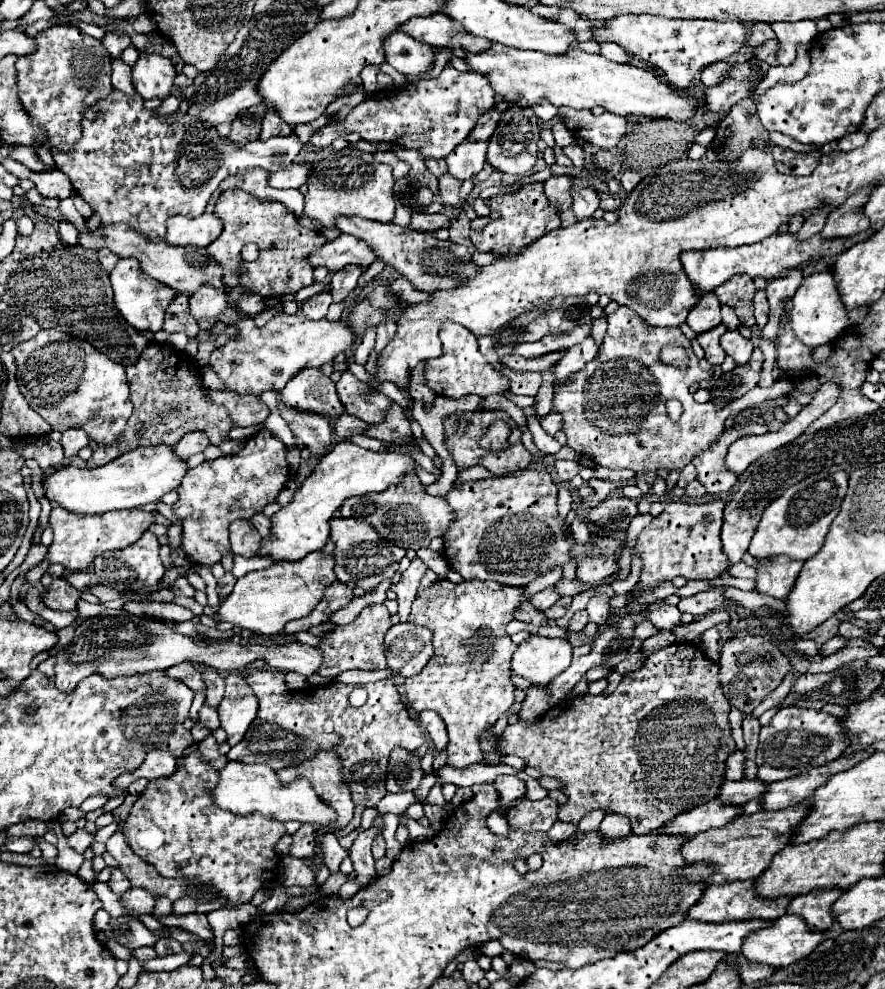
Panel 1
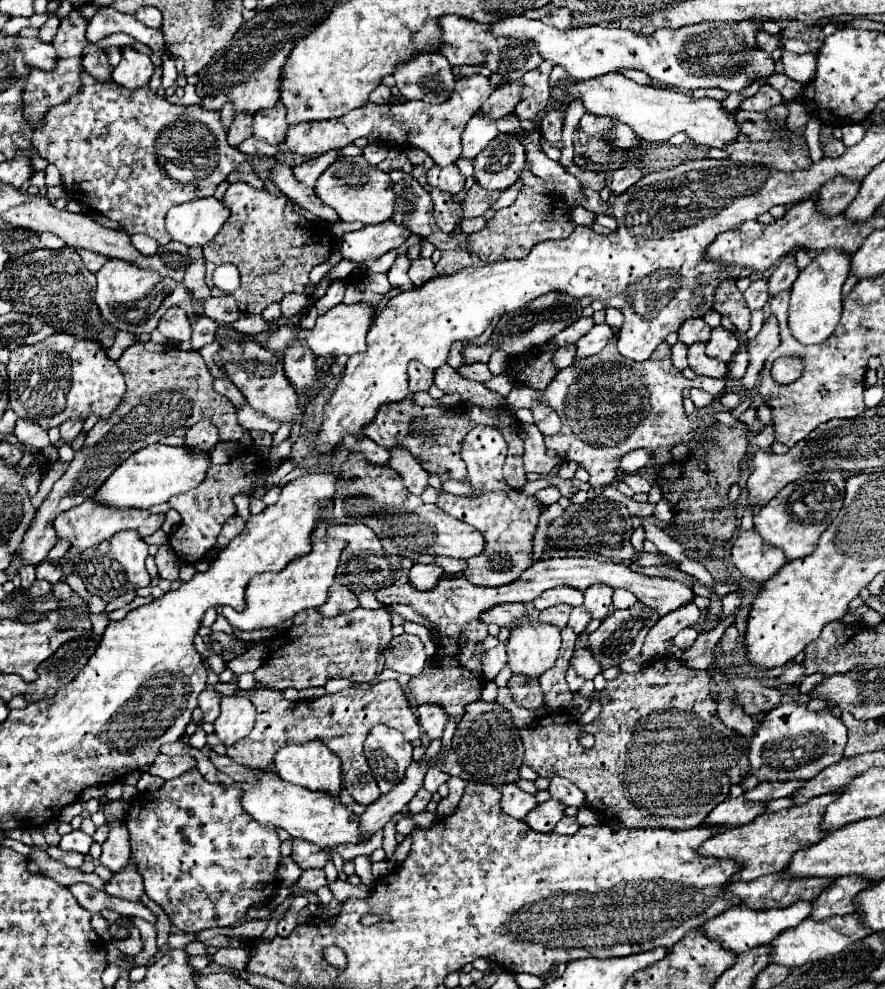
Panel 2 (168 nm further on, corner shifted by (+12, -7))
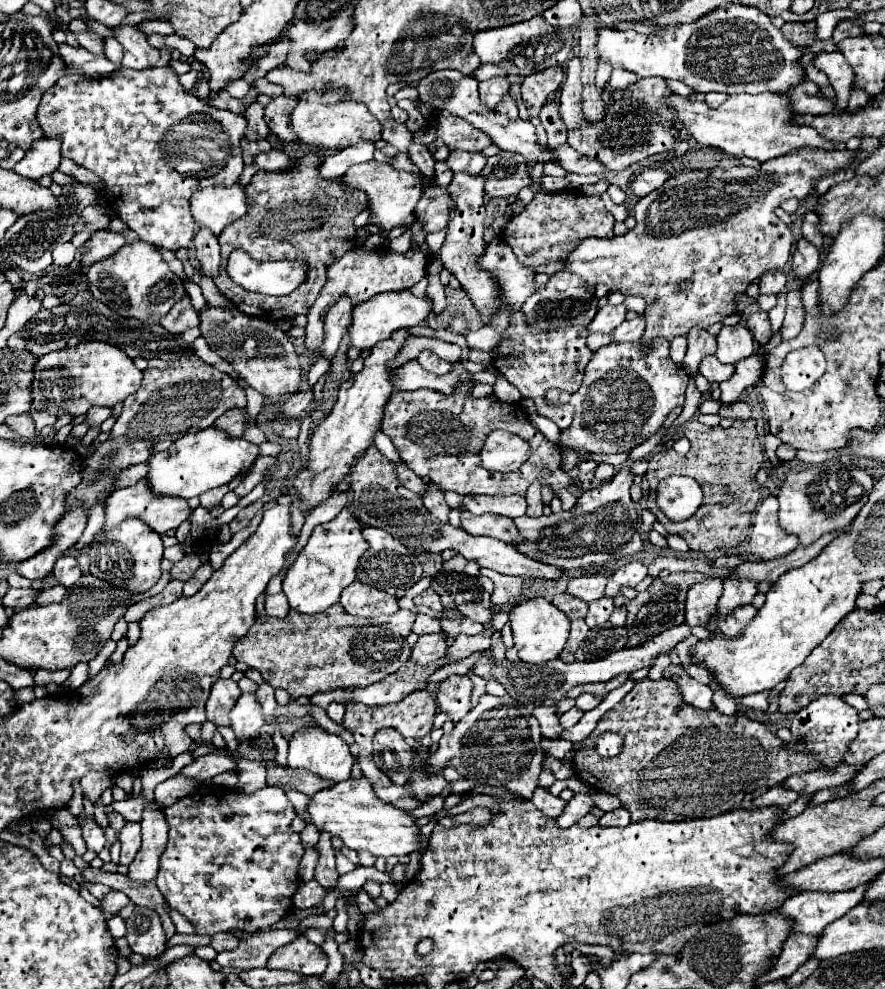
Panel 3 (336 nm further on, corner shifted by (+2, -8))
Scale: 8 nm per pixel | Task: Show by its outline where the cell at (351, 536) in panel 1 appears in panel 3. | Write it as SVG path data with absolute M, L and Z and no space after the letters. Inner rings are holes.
M366 526L362 534L368 540L370 548L364 552L364 558L360 560L360 566L356 570L356 576L360 582L376 586L388 594L396 594L400 590L412 588L422 578L422 568L418 558L400 540L396 540L382 528L370 528L370 526Z

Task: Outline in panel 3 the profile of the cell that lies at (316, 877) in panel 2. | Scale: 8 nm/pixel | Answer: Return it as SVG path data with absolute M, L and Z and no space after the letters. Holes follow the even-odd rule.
M314 880L304 882L304 884L300 886L296 898L294 898L294 908L296 908L296 910L316 908L316 906L324 900L324 896L326 896L326 890L324 890L318 882L314 882Z

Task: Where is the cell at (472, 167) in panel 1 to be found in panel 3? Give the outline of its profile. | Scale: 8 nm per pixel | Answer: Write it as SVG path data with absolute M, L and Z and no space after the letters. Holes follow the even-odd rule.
M506 94L506 96L500 100L500 104L496 106L496 112L498 112L498 114L504 114L504 116L508 116L508 118L516 118L516 116L518 116L516 98L510 96L510 94Z

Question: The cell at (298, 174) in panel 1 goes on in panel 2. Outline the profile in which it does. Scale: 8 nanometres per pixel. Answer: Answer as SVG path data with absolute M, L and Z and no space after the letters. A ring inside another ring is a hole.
M334 151L334 153L324 153L322 157L314 157L314 159L310 159L310 161L304 161L304 163L300 163L300 165L296 165L296 167L292 169L292 175L294 175L294 179L300 181L302 185L314 187L314 181L324 173L324 169L326 169L328 165L332 165L332 163L336 161L336 157L338 157L338 151Z

